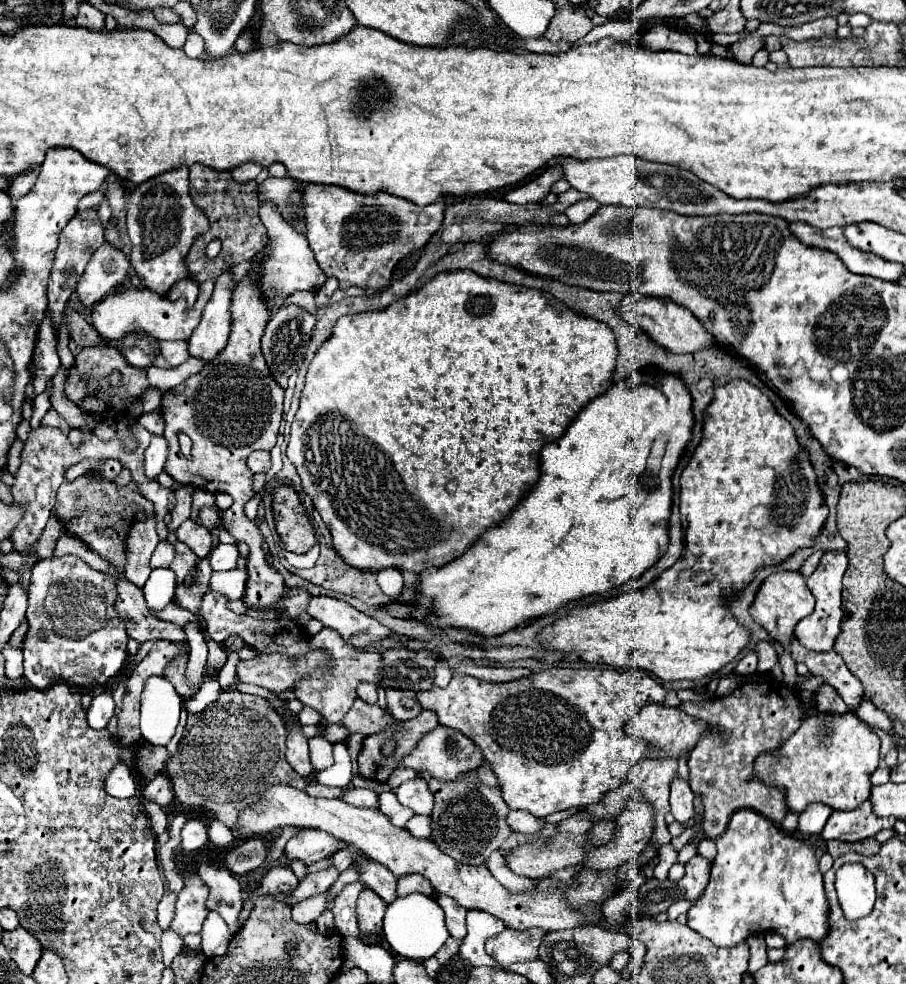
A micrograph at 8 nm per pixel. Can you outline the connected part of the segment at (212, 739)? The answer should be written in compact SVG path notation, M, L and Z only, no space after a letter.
M239 690L221 692L221 696L209 704L201 714L189 714L183 738L177 752L167 762L167 774L173 782L175 796L185 806L203 806L215 814L219 822L233 828L237 822L237 812L259 800L259 796L273 784L289 784L305 788L305 780L287 764L285 758L285 738L287 728L283 718L271 708L265 698L241 694Z

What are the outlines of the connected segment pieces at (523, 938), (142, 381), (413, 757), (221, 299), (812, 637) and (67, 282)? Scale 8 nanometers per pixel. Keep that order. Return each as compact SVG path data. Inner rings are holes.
M505 930L501 934L497 934L495 938L489 938L485 942L485 950L489 956L495 958L495 962L499 966L503 964L513 964L513 962L521 962L521 960L533 960L537 958L537 948L541 944L541 938L545 936L543 930Z
M97 346L97 348L83 348L77 356L75 356L75 364L69 370L69 376L65 380L65 394L69 400L73 400L79 408L83 408L85 412L95 412L101 414L103 418L113 418L117 414L111 414L113 410L123 408L139 398L145 388L149 386L145 370L133 368L131 364L127 364L127 360L123 358L123 354L117 348L109 348L109 346ZM111 370L119 370L123 374L123 380L119 386L111 388L107 382L107 376Z
M439 724L435 730L427 732L417 742L417 746L411 750L411 754L407 754L407 756L403 756L403 760L399 760L397 768L413 768L415 772L429 772L431 776L435 776L439 780L455 780L459 774L465 774L465 772L477 768L479 764L483 764L483 754L479 750L479 746L475 746L459 730L445 728Z
M233 266L223 270L215 282L213 298L203 310L201 324L189 338L189 352L201 360L213 360L225 346L231 334L231 300L235 292Z
M829 550L821 556L821 562L815 568L815 572L807 578L807 586L813 592L817 604L813 614L799 620L799 624L795 626L795 636L807 650L813 652L833 650L833 644L841 632L841 580L845 574L845 564L847 564L845 550Z
M89 210L89 212L79 212L77 216L73 216L69 220L69 224L63 228L61 236L59 236L59 248L55 252L55 262L51 268L51 276L49 276L49 286L47 286L47 298L49 298L49 310L57 322L57 328L61 324L61 314L67 308L67 300L71 298L71 294L75 292L75 286L79 282L79 276L83 276L83 270L87 266L87 260L93 256L93 252L103 244L103 228L99 224L97 212Z

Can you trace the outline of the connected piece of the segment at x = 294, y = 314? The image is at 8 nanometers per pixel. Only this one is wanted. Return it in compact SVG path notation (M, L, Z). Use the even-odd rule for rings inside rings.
M285 304L283 308L279 308L279 312L275 312L265 328L265 334L263 334L263 340L261 340L261 348L263 348L263 356L267 360L267 366L273 374L273 378L283 386L287 388L287 376L291 374L291 368L297 370L299 368L299 362L303 360L303 354L305 354L305 348L311 340L311 332L315 328L315 320L317 316L307 312L305 308L297 306L297 304Z

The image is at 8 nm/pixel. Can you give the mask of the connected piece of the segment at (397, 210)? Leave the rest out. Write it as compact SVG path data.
M307 184L303 188L303 210L305 210L305 216L303 216L303 224L305 224L305 238L311 246L311 250L315 252L315 260L317 264L321 266L321 270L327 274L327 276L335 276L339 280L339 288L341 290L347 290L351 286L359 286L363 290L367 288L375 288L375 290L381 290L389 284L391 280L391 272L395 268L395 264L399 260L403 260L407 254L423 248L427 244L427 240L439 230L441 222L443 222L443 212L445 212L445 202L443 202L443 196L441 200L435 200L435 204L427 204L427 206L417 206L417 204L411 204L409 200L403 200L403 198L397 198L397 196L391 196L387 192L377 192L377 194L357 194L357 192L351 192L347 188L341 188L341 186L325 186L325 184Z

